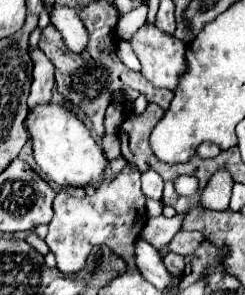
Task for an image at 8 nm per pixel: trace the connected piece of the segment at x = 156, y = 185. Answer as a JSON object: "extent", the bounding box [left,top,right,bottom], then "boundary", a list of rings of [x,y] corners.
{"extent":[142,170,164,200],"boundary":[[[154,170],[142,172],[142,192],[148,198],[160,200],[162,198],[162,190],[164,190],[164,180],[160,178],[160,174],[156,174]]]}

